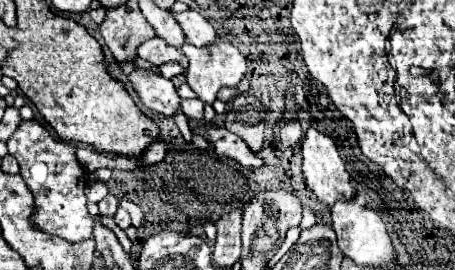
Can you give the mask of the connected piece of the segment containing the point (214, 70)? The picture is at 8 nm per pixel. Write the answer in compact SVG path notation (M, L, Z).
M213 42L209 48L197 48L191 44L185 44L185 54L189 60L189 68L187 68L187 82L191 86L191 90L197 94L199 100L203 100L205 104L213 104L217 98L217 92L223 86L239 86L241 78L247 72L247 64L245 64L245 56L229 42Z

